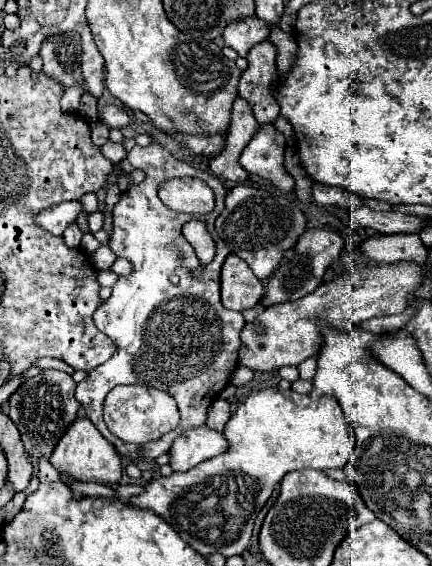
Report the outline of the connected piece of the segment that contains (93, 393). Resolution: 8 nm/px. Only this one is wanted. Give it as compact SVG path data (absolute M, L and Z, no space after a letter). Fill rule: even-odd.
M152 143L150 147L136 145L126 159L132 163L132 167L144 169L146 179L120 195L120 201L114 207L114 227L108 245L116 257L124 257L132 263L132 273L118 277L110 299L104 301L93 315L96 327L116 343L116 353L78 383L76 399L86 409L86 417L118 449L120 455L132 459L156 459L158 455L170 451L170 443L174 443L182 431L206 425L210 405L218 399L222 387L230 383L230 375L238 367L244 317L242 313L228 311L220 301L220 269L230 251L214 231L214 221L224 211L228 189L218 177L176 159L158 143ZM174 177L204 179L216 195L214 211L206 217L198 217L206 223L216 243L216 255L202 269L200 277L192 275L192 271L200 267L200 261L192 245L182 235L182 225L196 217L168 209L158 197L158 185ZM134 265L142 265L142 269L134 269ZM116 385L145 385L172 393L178 403L182 423L178 429L166 433L152 445L136 447L124 443L106 429L102 419L106 393Z

